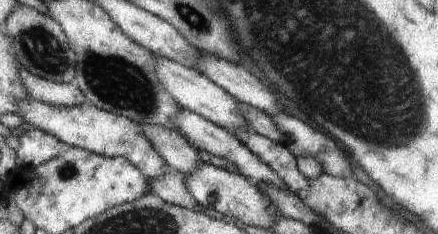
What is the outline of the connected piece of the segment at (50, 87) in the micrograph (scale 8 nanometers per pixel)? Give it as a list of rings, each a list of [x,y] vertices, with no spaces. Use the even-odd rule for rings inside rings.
[[[22,65],[19,66],[19,76],[29,97],[41,103],[45,102],[49,106],[78,106],[86,103],[85,96],[73,82],[51,82],[30,74]]]

